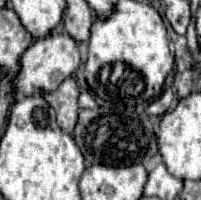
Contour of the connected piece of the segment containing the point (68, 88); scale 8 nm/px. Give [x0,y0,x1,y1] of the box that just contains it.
[43,77,79,133]

